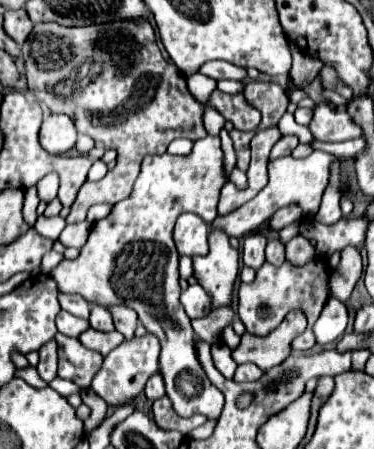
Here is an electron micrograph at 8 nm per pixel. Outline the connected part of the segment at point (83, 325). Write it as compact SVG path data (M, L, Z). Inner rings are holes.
M61 310L59 316L57 316L57 330L59 330L61 334L79 336L79 334L83 334L87 328L89 328L89 322L87 322L87 320L77 318L77 316L69 314L69 312L63 312L63 310Z

